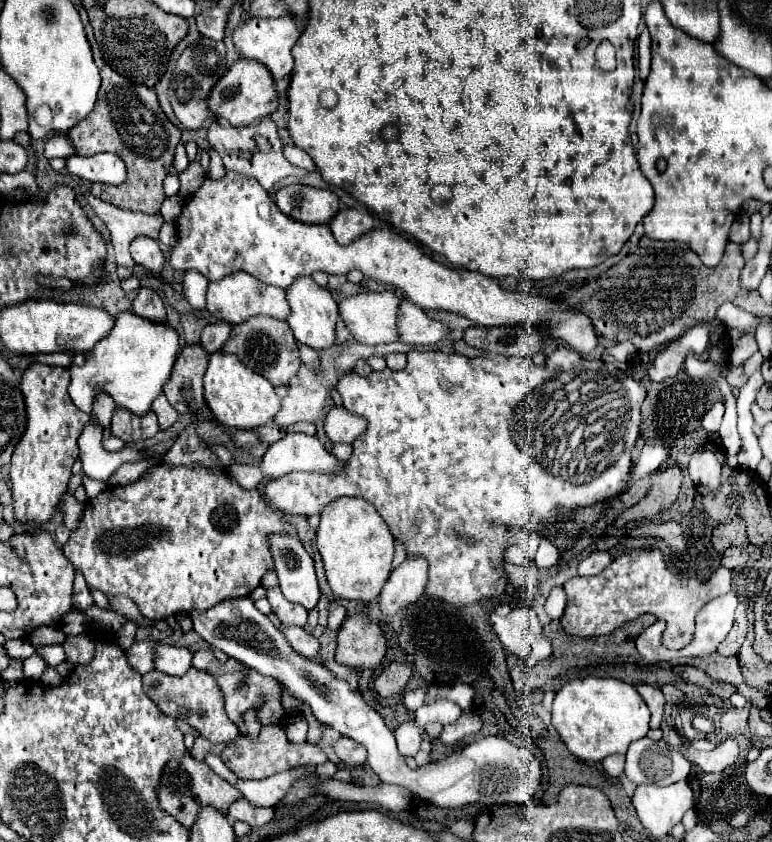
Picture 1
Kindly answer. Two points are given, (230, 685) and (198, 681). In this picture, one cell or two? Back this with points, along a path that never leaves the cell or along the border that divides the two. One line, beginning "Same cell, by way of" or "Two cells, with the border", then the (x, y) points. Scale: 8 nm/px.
Two cells, with the border (192, 667), (208, 672), (215, 678), (221, 692), (224, 694), (225, 710), (229, 718), (239, 727), (242, 733)

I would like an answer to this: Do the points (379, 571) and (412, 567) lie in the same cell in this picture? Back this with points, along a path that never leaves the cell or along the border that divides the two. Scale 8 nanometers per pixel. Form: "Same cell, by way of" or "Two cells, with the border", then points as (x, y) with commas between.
Two cells, with the border (378, 601), (379, 596), (381, 595), (381, 590), (385, 585), (385, 582), (387, 582), (389, 576), (391, 575), (391, 572), (394, 570)

